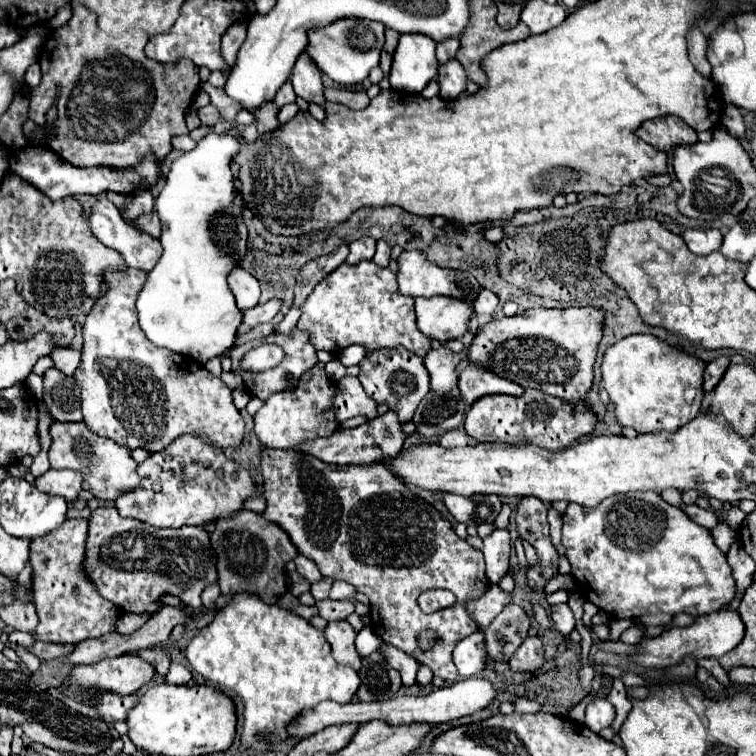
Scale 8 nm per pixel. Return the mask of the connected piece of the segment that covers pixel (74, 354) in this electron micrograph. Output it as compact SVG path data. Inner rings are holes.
M63 347L63 349L53 349L51 355L49 355L55 363L55 367L59 371L63 371L65 375L73 375L73 371L77 369L77 363L81 361L79 357L79 351L73 351L69 347Z

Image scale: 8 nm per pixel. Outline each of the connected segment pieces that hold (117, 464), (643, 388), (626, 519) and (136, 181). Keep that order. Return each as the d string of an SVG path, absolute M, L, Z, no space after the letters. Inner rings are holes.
M55 421L49 433L53 439L49 449L51 467L79 471L83 477L83 489L89 489L95 497L117 499L119 495L135 491L141 485L141 477L137 475L137 461L131 457L129 447L121 447L113 443L113 439L95 435L83 421L81 423Z
M631 335L611 345L601 363L603 387L615 405L615 417L621 427L633 427L637 433L655 433L663 429L665 417L677 417L681 425L697 417L703 391L701 375L705 363L671 349L653 335ZM695 389L695 397L687 401L685 391Z
M653 491L613 495L595 509L569 503L563 513L563 545L573 567L579 591L599 609L617 619L637 619L655 613L689 613L693 617L717 611L735 597L735 581L725 553L713 543L711 531L693 523L679 507L669 505Z
M25 147L25 151L19 151L17 155L11 157L11 171L17 173L21 179L43 191L51 199L63 199L69 195L77 193L89 193L89 195L99 195L105 191L115 191L115 193L133 193L137 187L153 187L159 177L159 165L155 159L145 159L141 167L127 167L125 171L117 171L111 167L75 167L61 159L55 151L49 147Z

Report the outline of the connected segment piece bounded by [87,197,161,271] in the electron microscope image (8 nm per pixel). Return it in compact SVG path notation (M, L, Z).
M101 197L93 207L91 207L91 215L87 217L87 223L89 223L89 229L91 233L101 241L105 243L107 247L119 251L123 255L123 259L127 261L129 267L137 267L137 269L143 269L143 271L151 271L157 263L157 259L161 257L161 243L159 239L151 237L151 235L145 235L145 233L139 233L137 229L129 227L123 219L121 219L121 213L117 211L117 207L107 199L107 197Z

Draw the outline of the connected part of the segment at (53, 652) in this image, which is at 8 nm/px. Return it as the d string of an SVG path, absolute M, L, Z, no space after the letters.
M35 641L35 645L31 647L25 647L31 655L39 657L41 661L47 661L47 659L59 659L59 657L65 657L73 651L73 647L61 647L61 645L55 645L55 643L41 643L41 641Z

